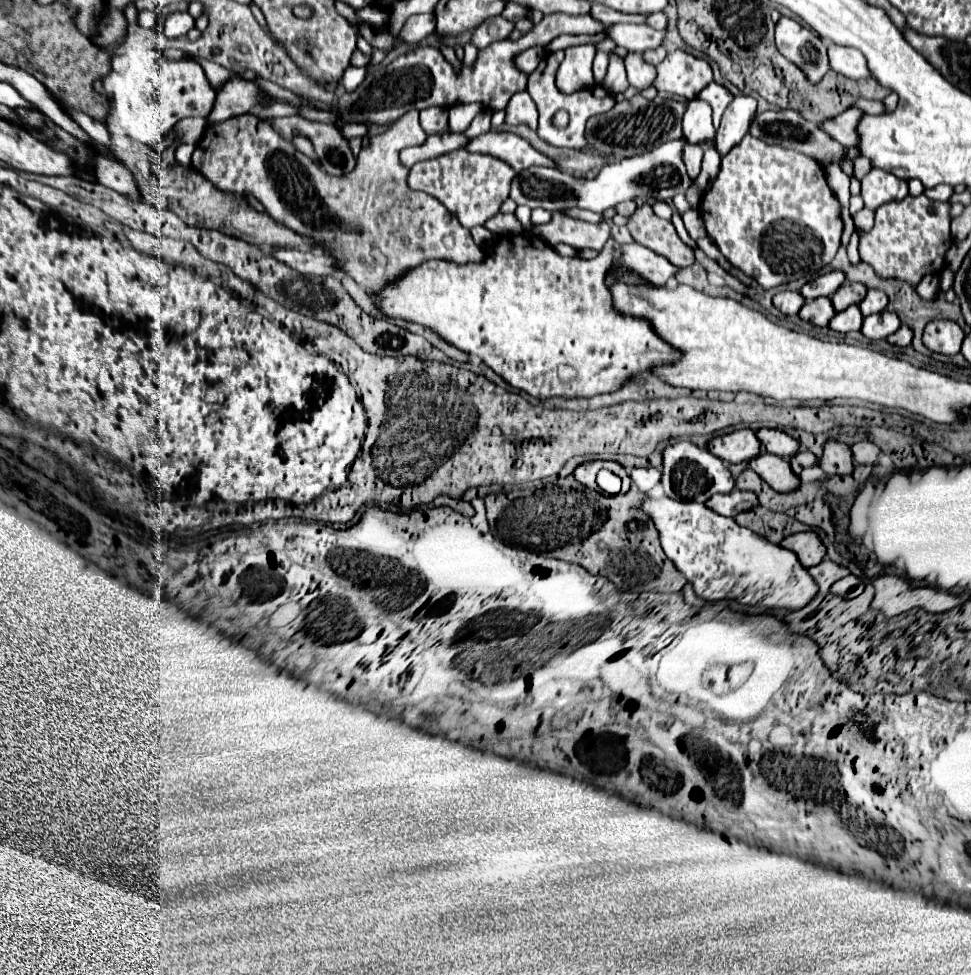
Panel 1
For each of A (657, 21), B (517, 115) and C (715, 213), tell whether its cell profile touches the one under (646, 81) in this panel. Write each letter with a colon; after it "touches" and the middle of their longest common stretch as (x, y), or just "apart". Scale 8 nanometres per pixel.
A: apart
B: apart
C: apart

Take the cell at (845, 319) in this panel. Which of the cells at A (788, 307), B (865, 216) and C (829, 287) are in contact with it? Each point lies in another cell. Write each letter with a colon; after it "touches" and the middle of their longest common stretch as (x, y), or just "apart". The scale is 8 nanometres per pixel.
A: apart
B: apart
C: apart

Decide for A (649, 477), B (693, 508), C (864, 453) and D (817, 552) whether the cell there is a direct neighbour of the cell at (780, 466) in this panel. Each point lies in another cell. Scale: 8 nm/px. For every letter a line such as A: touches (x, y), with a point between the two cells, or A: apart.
A: apart
B: apart
C: apart
D: apart

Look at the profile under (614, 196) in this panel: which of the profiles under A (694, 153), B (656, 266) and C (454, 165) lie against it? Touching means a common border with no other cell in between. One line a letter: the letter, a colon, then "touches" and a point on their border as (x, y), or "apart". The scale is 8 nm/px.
A: touches (682, 154)
B: apart
C: touches (511, 184)

